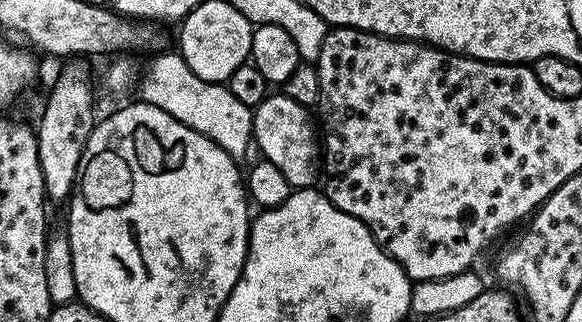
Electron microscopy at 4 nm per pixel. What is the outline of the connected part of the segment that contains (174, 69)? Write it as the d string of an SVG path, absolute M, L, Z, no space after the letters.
M169 52L158 54L146 75L144 72L139 85L140 98L210 138L234 160L242 160L253 143L252 108L235 99L228 86L199 79L179 53Z

